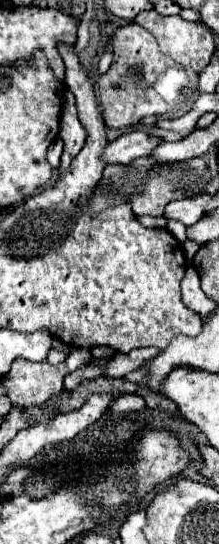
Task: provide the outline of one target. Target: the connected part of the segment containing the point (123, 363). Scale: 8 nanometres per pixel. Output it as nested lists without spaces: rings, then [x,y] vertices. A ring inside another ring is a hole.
[[[136,348],[128,354],[120,354],[116,352],[114,358],[106,364],[88,364],[88,366],[82,366],[78,368],[76,372],[68,374],[64,378],[64,388],[66,390],[74,390],[84,378],[86,380],[92,380],[92,378],[98,378],[98,376],[108,376],[108,378],[124,378],[124,374],[128,372],[134,372],[138,370],[140,366],[144,366],[150,358],[154,358],[160,350],[156,348]]]

